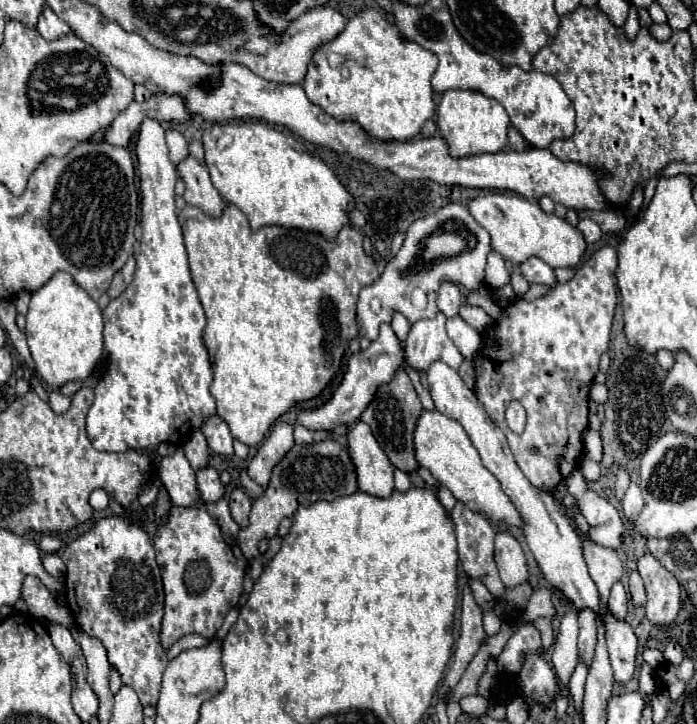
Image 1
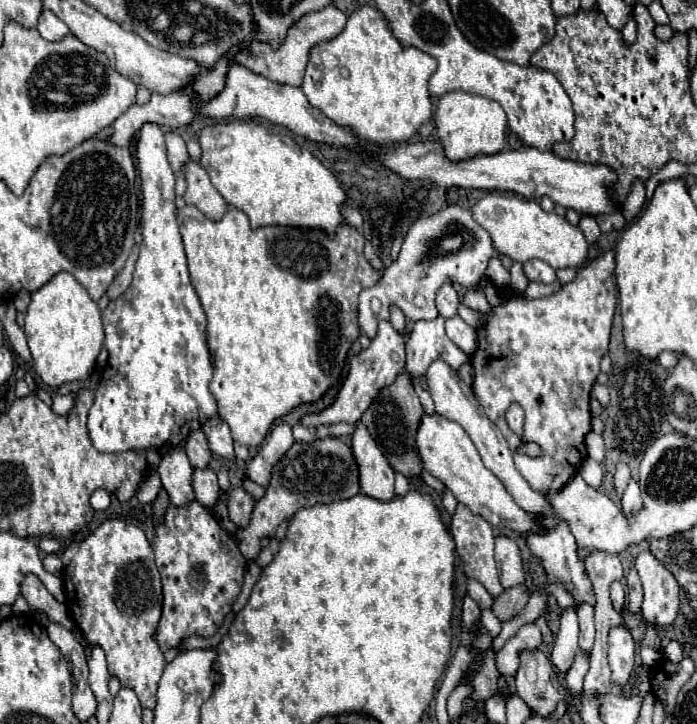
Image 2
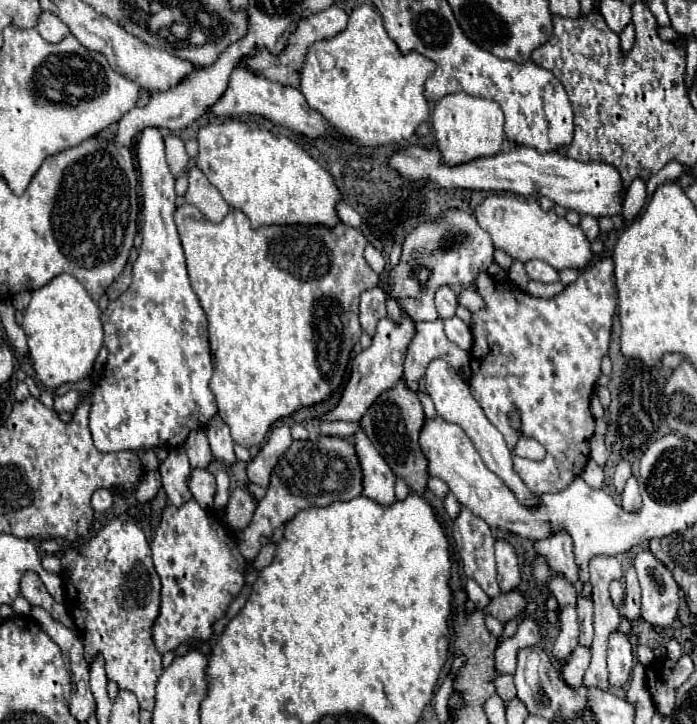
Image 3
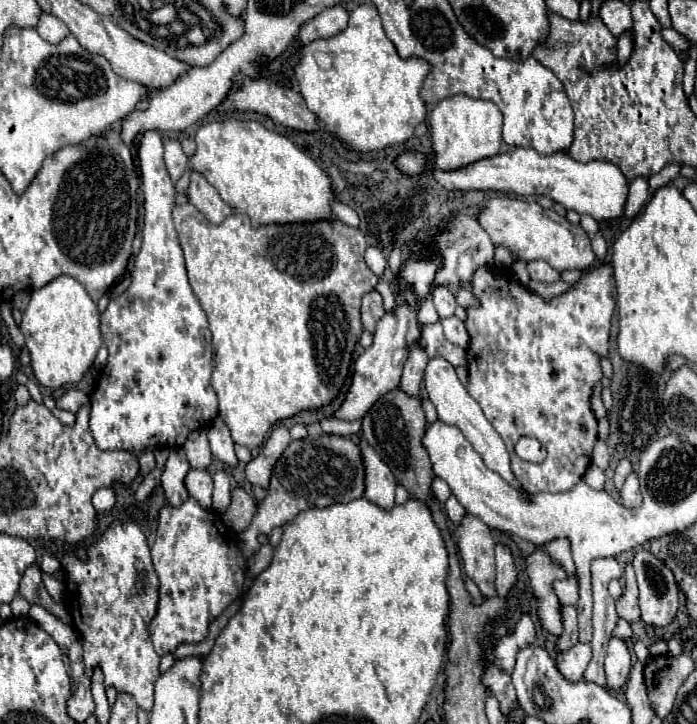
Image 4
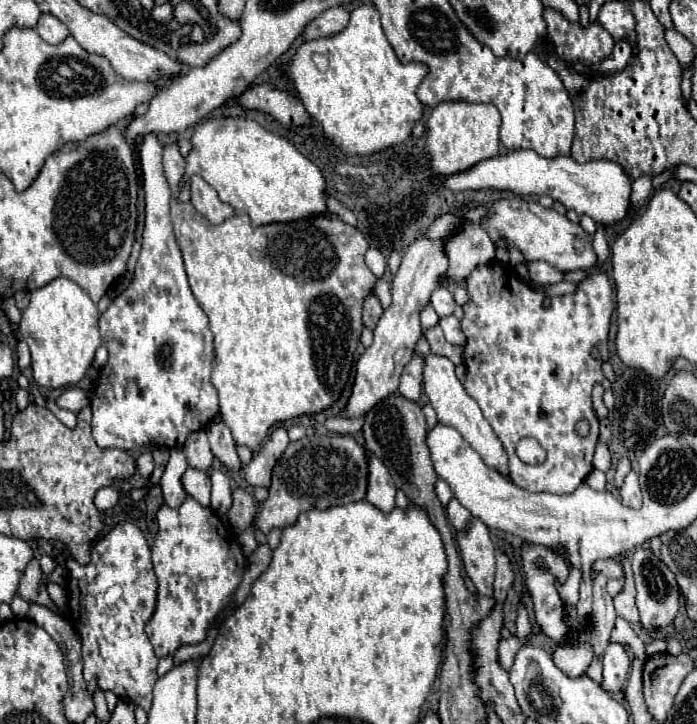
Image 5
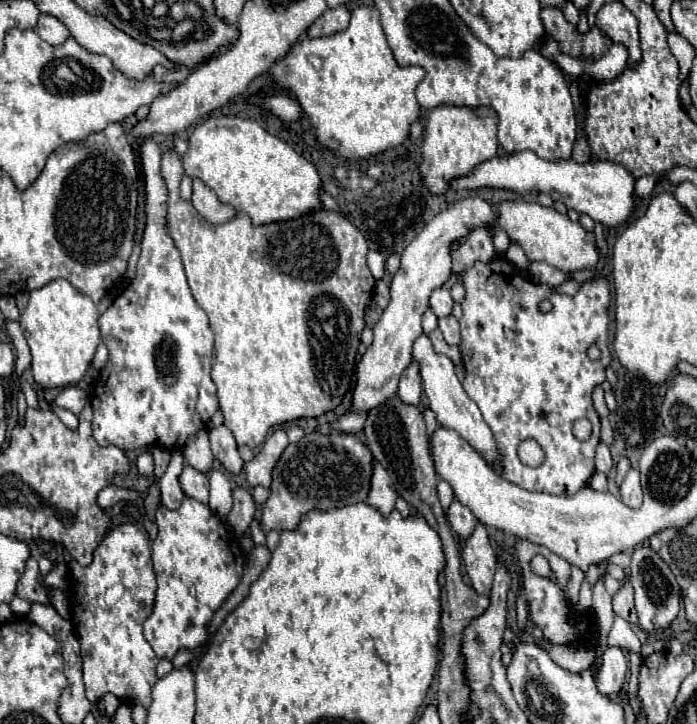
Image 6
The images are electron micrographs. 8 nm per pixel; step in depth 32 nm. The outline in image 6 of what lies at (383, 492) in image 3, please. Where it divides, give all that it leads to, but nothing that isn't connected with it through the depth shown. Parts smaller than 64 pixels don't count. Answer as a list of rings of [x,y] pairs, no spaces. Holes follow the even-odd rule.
[[[374,462],[374,474],[372,474],[372,488],[368,494],[368,504],[374,506],[382,516],[388,516],[394,510],[394,502],[396,502],[398,494],[392,486],[392,480],[388,476],[388,472]]]

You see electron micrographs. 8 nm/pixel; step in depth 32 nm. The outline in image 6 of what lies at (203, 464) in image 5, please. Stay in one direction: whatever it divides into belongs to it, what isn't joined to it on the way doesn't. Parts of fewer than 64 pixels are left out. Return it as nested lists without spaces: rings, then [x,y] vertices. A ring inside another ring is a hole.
[[[198,430],[196,434],[192,434],[192,438],[188,438],[188,442],[182,448],[186,462],[200,470],[200,472],[208,472],[212,468],[212,450],[210,450],[210,440],[208,440],[208,430]]]

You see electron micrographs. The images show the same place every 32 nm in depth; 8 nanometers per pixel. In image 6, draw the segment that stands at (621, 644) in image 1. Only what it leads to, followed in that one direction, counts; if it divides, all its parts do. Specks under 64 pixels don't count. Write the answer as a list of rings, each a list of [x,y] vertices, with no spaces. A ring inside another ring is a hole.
[[[606,648],[604,656],[602,656],[602,668],[594,678],[598,692],[602,696],[618,694],[624,686],[626,670],[628,670],[626,652],[622,652],[620,648]]]

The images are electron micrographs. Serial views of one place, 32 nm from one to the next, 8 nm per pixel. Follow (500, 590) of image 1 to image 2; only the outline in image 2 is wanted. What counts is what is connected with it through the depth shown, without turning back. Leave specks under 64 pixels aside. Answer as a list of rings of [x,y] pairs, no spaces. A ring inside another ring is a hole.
[[[458,504],[456,508],[456,514],[452,516],[452,536],[454,536],[454,542],[456,542],[456,552],[464,564],[464,572],[468,578],[474,578],[478,580],[486,592],[490,596],[500,596],[502,594],[502,586],[500,586],[500,580],[498,580],[498,570],[496,570],[496,562],[494,562],[494,534],[492,534],[492,526],[472,514],[464,504]]]

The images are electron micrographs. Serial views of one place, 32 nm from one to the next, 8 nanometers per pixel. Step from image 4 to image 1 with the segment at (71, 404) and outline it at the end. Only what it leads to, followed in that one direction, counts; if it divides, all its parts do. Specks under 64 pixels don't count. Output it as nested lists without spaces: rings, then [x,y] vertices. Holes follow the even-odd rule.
[[[52,390],[52,392],[48,394],[48,404],[50,404],[50,408],[52,408],[56,414],[64,414],[64,412],[70,408],[70,398],[68,398],[68,396],[62,396],[62,394],[56,392],[56,390]]]

